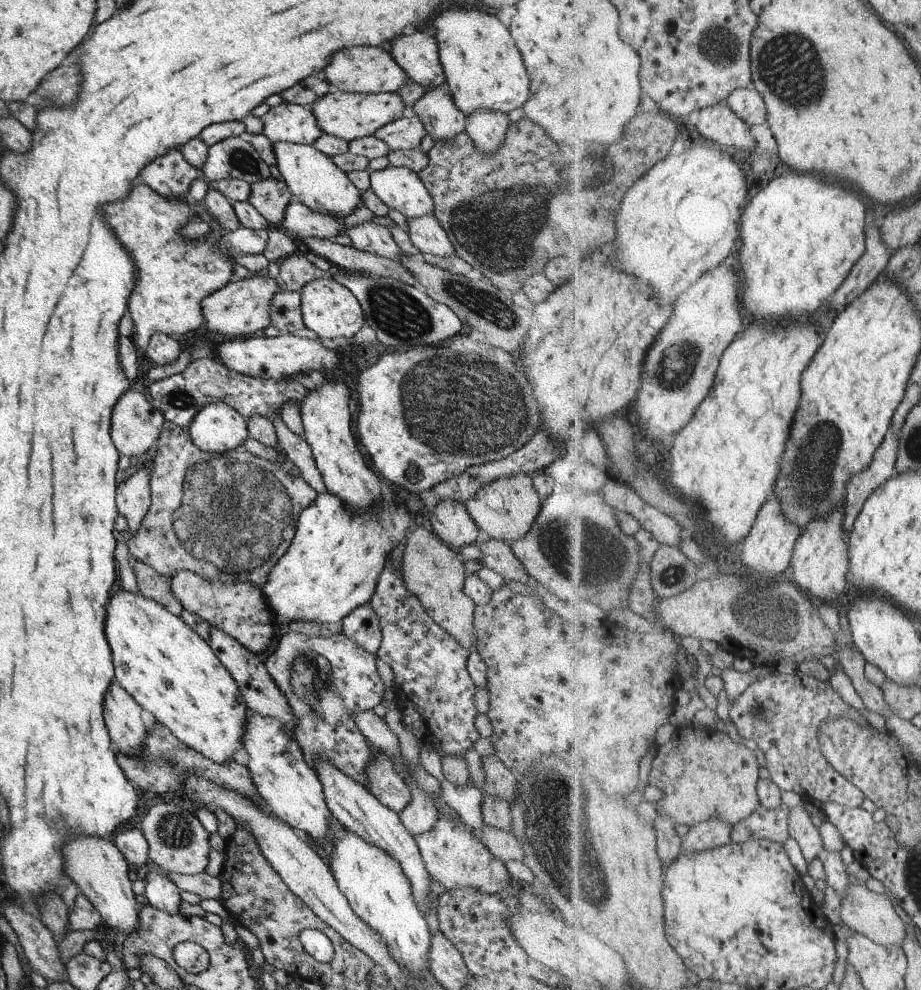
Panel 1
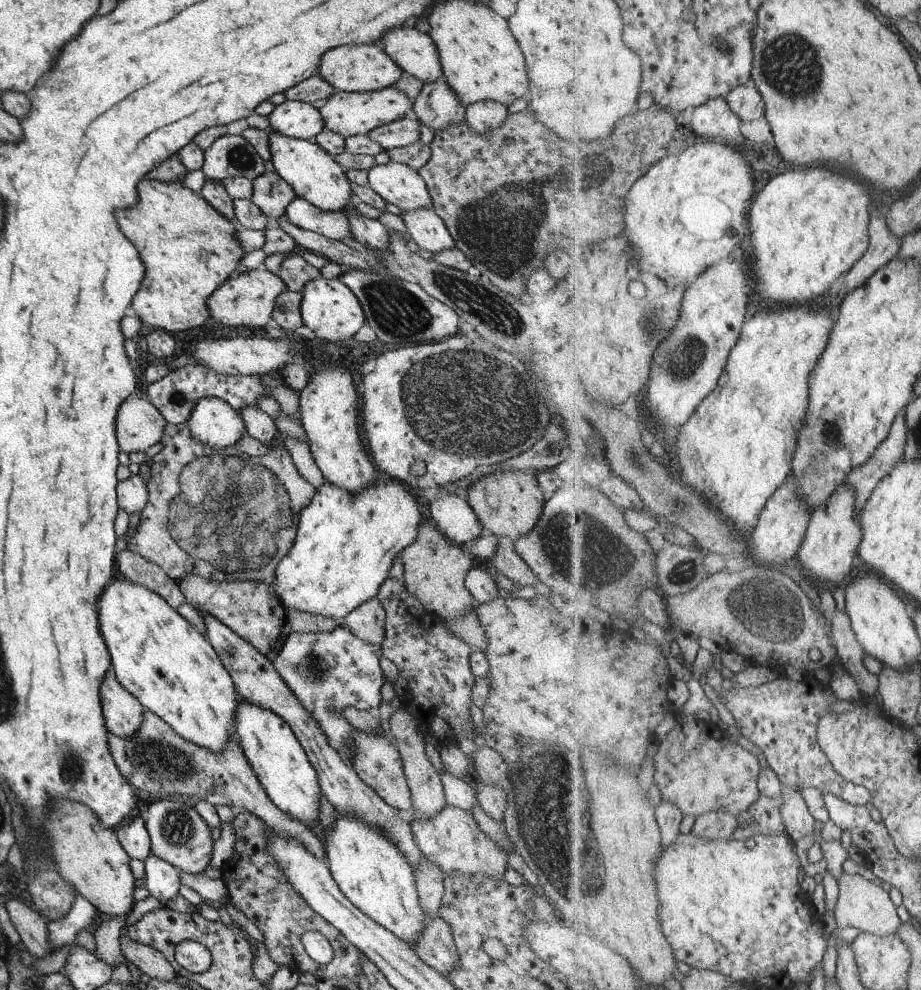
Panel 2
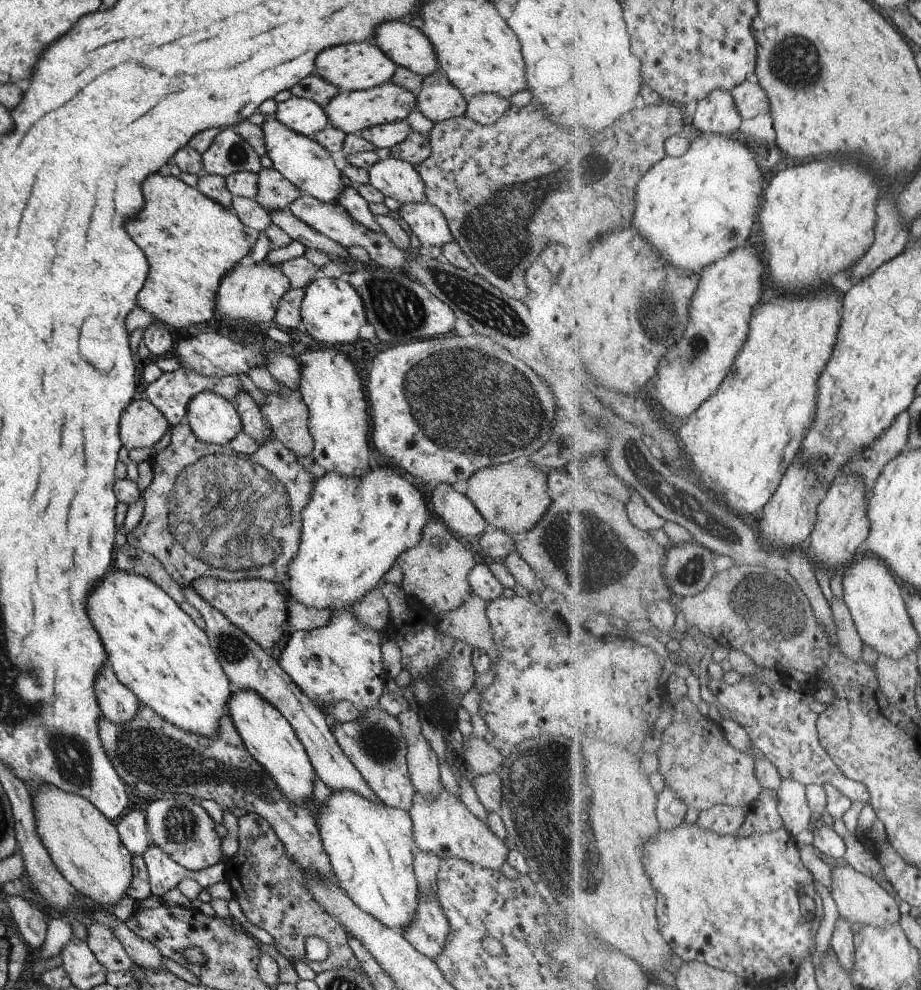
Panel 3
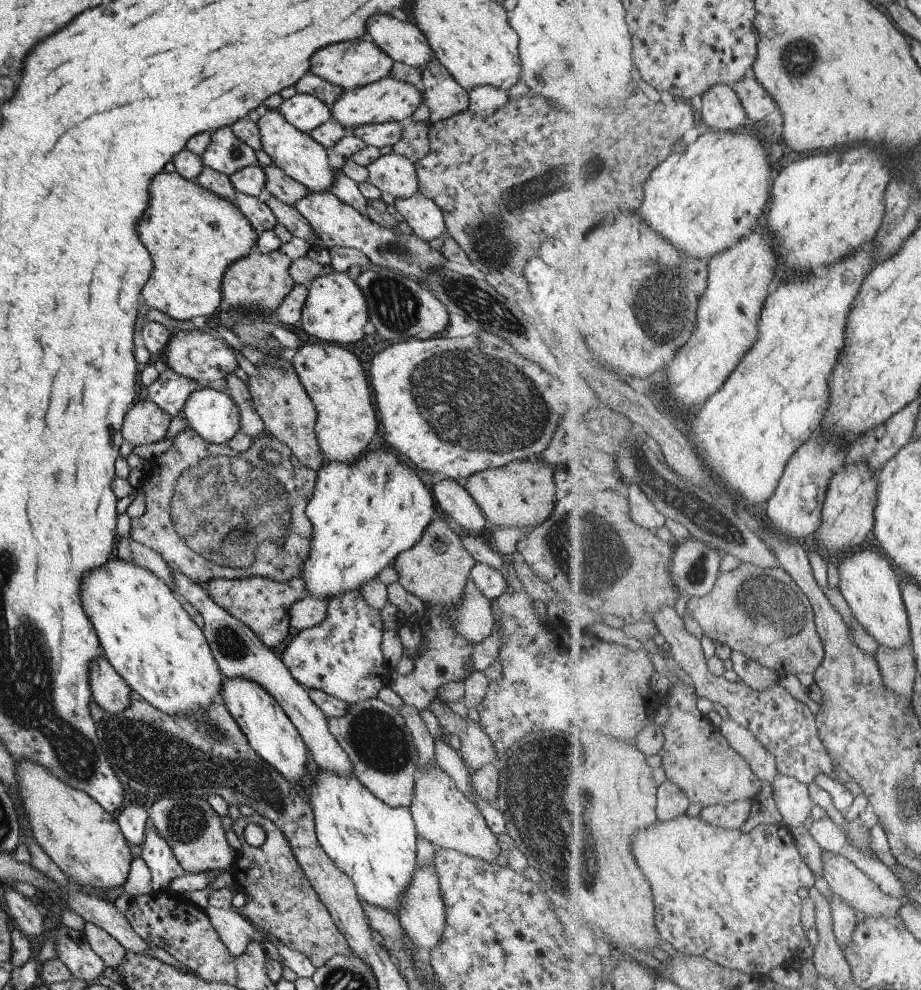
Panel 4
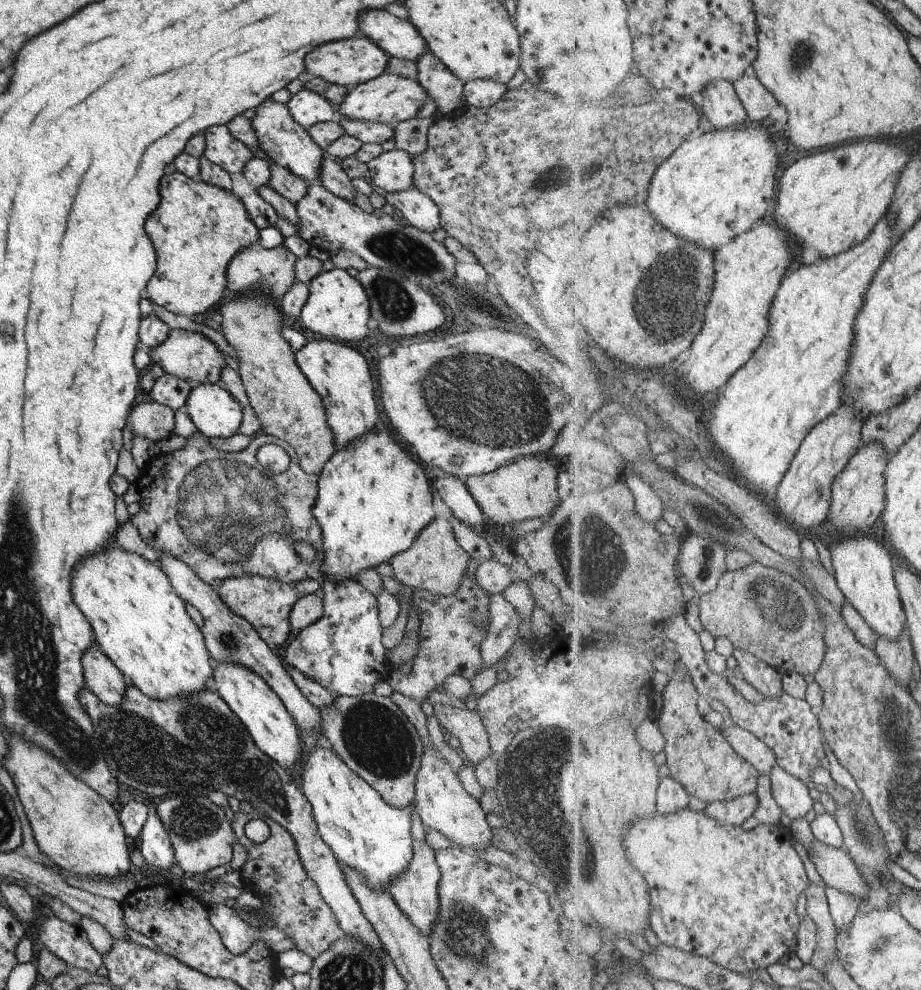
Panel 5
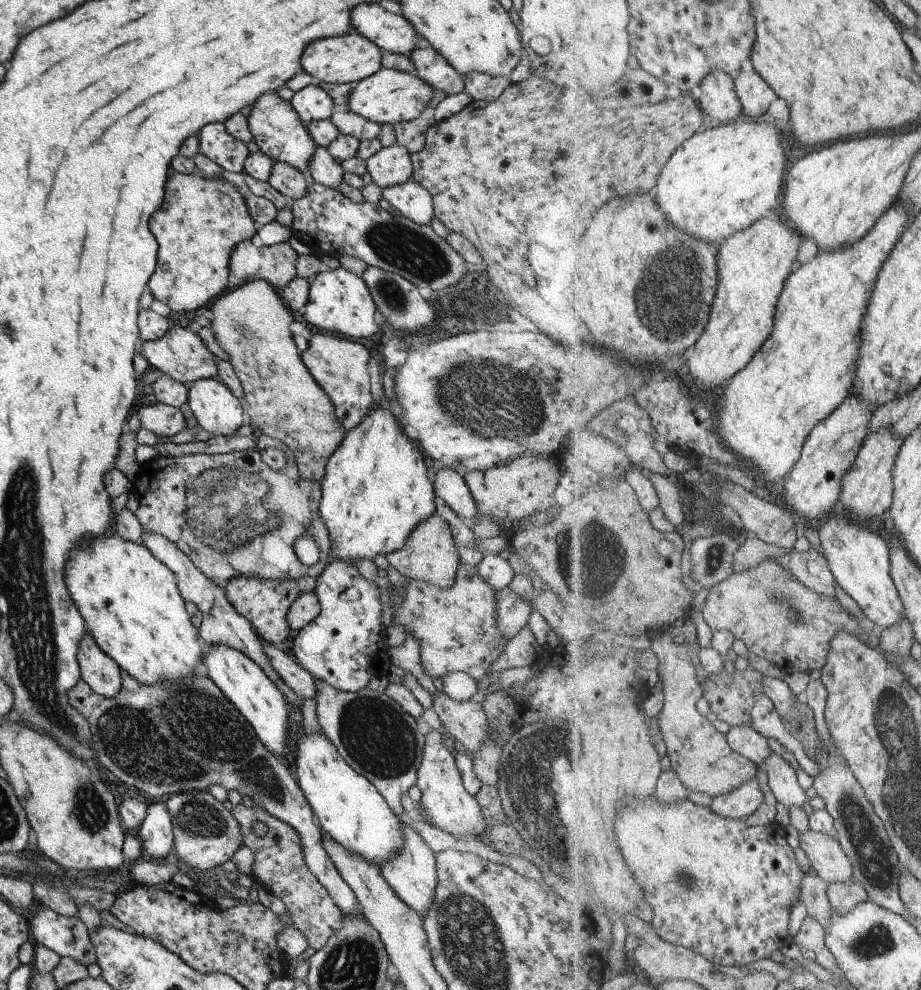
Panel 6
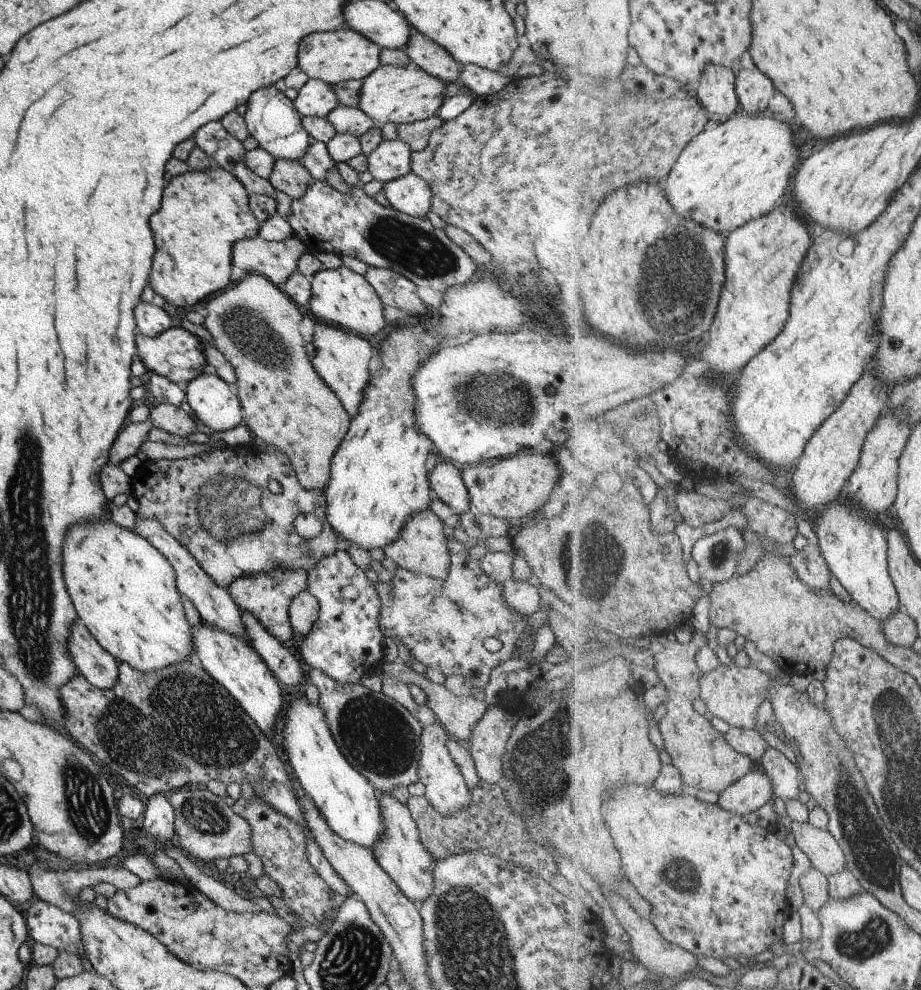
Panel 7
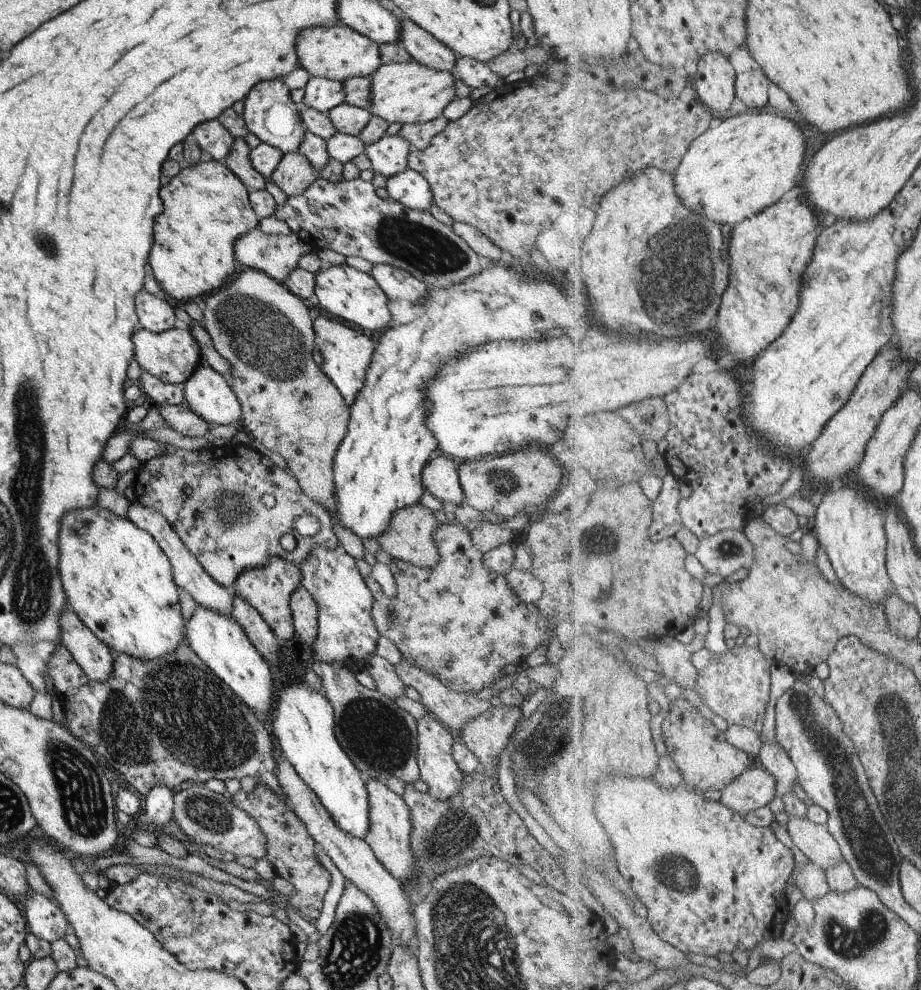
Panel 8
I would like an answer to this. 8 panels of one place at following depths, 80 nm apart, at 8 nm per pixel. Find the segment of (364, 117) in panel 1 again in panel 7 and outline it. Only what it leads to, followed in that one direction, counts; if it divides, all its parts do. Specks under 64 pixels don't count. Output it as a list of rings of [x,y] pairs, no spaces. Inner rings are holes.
[[[380,65],[361,82],[356,107],[379,126],[385,122],[399,125],[432,117],[436,114],[442,100],[445,99],[443,91],[447,87],[447,84],[440,78],[412,65],[407,67]]]

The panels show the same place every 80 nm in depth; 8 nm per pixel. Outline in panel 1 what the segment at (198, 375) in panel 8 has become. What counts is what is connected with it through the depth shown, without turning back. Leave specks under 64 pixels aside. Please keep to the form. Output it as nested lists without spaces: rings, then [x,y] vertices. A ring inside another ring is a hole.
[[[227,403],[203,405],[187,428],[192,443],[202,451],[221,453],[241,446],[247,438],[246,420]]]

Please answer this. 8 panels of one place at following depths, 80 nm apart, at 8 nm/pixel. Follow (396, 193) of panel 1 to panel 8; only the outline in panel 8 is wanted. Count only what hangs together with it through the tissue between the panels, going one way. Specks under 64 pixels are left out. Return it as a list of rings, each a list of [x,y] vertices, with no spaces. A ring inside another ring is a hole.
[[[398,133],[384,134],[375,142],[364,147],[364,152],[370,162],[370,168],[383,176],[390,177],[406,166],[406,156],[410,151],[410,144]]]

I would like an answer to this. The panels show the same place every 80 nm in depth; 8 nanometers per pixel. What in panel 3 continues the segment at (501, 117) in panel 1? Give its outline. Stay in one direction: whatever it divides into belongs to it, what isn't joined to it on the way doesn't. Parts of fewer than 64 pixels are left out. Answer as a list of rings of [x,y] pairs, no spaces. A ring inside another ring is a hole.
[[[477,93],[466,101],[464,116],[482,125],[493,125],[509,106],[509,100],[498,94]]]

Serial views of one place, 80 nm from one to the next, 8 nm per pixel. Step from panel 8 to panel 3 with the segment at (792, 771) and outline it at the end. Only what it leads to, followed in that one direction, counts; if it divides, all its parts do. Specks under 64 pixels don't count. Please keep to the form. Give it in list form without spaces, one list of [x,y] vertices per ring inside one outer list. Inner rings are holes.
[[[782,779],[778,792],[778,809],[785,828],[793,836],[801,834],[811,824],[812,808],[805,784],[796,779]]]

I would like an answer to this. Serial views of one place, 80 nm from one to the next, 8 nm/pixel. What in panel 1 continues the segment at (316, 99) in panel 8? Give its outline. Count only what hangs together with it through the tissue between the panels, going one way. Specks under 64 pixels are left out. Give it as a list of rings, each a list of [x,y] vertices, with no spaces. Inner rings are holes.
[[[281,101],[260,118],[262,133],[273,143],[311,145],[322,133],[308,106]]]

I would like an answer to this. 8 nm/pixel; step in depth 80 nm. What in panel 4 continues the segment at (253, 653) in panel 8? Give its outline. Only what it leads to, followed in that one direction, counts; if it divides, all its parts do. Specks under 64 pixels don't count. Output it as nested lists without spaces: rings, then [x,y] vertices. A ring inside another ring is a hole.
[[[222,676],[219,700],[233,717],[255,754],[278,770],[279,774],[282,774],[283,778],[286,778],[293,786],[294,782],[301,780],[305,772],[306,746],[277,701],[266,690],[263,690],[262,686],[251,679]]]

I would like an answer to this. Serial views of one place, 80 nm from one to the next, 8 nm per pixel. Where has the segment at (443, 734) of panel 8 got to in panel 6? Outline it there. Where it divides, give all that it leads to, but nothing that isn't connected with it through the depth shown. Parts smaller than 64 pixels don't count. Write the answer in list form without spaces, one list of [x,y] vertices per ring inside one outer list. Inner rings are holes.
[[[429,730],[424,736],[422,758],[416,771],[415,785],[421,792],[418,808],[429,825],[452,835],[461,837],[468,842],[482,838],[487,830],[481,808],[462,786],[460,774],[454,764],[454,758],[449,749],[441,745],[441,733]]]

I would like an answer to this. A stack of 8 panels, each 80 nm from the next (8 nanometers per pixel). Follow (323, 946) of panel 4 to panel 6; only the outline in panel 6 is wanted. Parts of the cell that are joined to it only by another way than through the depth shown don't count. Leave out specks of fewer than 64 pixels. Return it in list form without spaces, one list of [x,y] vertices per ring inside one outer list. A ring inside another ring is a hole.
[[[237,804],[232,807],[230,814],[239,826],[242,845],[247,847],[254,856],[250,876],[283,902],[285,905],[284,923],[293,930],[299,930],[307,940],[307,947],[317,952],[319,948],[323,948],[327,938],[335,934],[335,930],[341,928],[342,916],[339,908],[331,902],[327,890],[323,890],[323,886],[306,868],[295,830],[287,826],[285,822],[269,816],[265,810],[255,805],[245,808],[243,804]],[[253,822],[265,824],[267,830],[263,836],[257,836],[251,832]]]

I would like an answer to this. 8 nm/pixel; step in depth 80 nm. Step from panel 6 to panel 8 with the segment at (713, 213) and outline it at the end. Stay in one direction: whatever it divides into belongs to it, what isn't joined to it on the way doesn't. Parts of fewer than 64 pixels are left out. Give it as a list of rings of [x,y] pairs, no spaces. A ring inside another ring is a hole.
[[[747,109],[745,113],[732,117],[725,115],[718,127],[702,134],[687,151],[682,164],[676,170],[676,178],[679,178],[678,195],[697,214],[731,229],[742,220],[775,204],[791,188],[795,188],[797,180],[805,176],[805,154],[807,138],[803,128],[785,116],[778,116],[775,110]]]

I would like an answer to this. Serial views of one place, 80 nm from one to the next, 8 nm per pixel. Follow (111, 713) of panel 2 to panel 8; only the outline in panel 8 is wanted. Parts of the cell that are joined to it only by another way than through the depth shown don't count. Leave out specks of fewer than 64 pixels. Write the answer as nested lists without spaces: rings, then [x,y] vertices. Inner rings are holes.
[[[67,607],[58,616],[59,638],[79,668],[91,679],[101,682],[112,667],[111,650],[103,644]]]

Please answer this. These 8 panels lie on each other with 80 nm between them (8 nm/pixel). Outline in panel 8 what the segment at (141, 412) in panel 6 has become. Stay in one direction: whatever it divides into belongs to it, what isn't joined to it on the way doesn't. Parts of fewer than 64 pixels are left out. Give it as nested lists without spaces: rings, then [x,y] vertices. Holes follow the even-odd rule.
[[[180,405],[160,406],[158,411],[165,419],[167,427],[179,432],[183,436],[203,436],[208,431],[208,425],[200,416],[191,409],[186,410]]]

